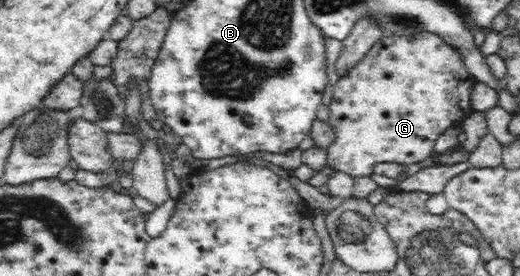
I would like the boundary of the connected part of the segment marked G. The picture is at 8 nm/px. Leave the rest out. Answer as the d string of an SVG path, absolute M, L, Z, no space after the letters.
M420 33L413 34L412 36L409 36L409 34L385 34L371 46L369 53L360 60L357 66L353 70L348 71L348 76L349 78L342 78L341 81L334 83L334 86L331 87L331 96L327 100L329 119L326 123L333 129L335 140L333 140L333 143L325 151L327 151L327 166L353 178L370 177L374 174L373 167L382 162L409 165L427 160L427 158L435 153L433 147L440 135L444 134L449 128L457 124L459 125L473 111L471 96L473 96L473 90L477 86L477 81L471 76L469 70L467 70L458 49L445 42L444 38L438 36L438 34Z

